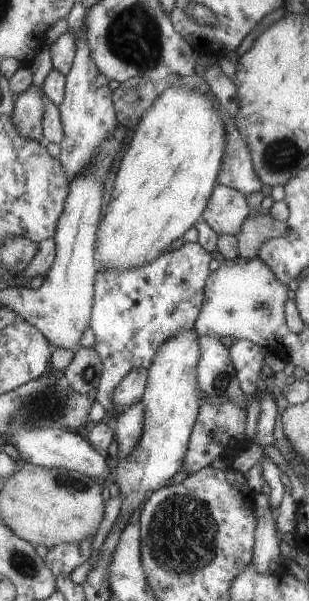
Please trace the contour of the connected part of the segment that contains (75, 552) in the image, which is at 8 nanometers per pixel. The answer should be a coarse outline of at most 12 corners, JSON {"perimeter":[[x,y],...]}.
{"perimeter":[[94,537],[59,543],[44,561],[53,575],[70,575],[91,557]]}

